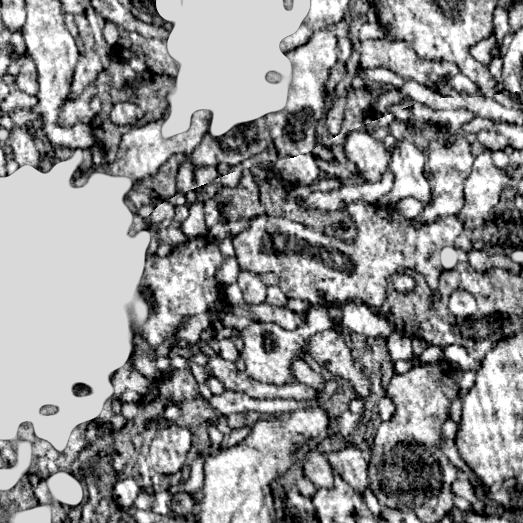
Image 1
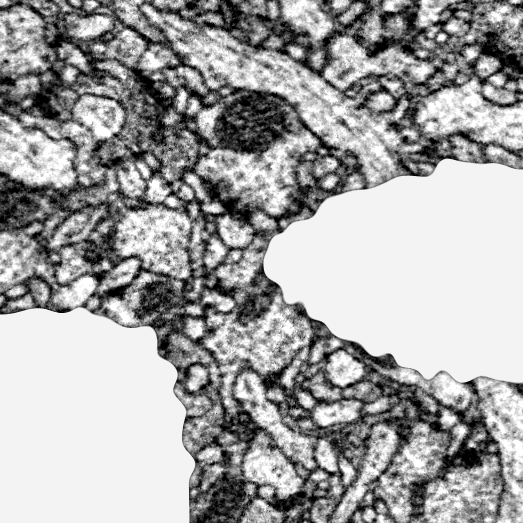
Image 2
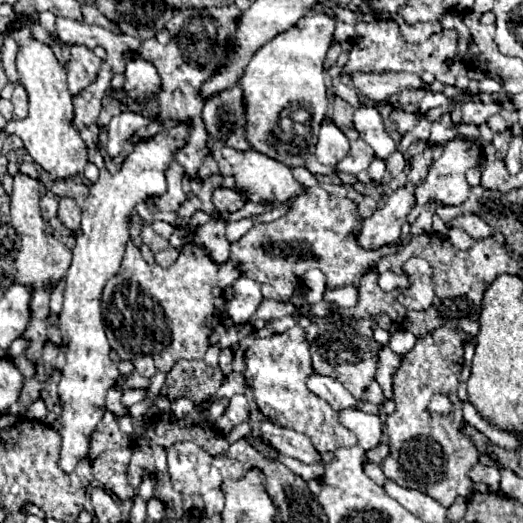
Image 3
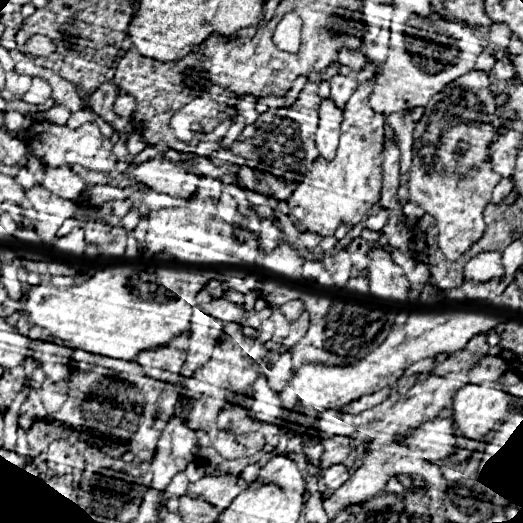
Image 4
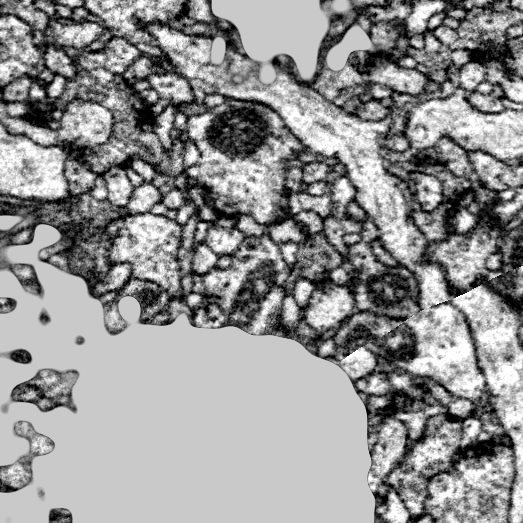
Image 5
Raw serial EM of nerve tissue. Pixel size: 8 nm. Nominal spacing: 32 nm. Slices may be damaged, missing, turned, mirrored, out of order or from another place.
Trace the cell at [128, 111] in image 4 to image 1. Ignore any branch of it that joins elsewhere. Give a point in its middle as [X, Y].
[479, 260]

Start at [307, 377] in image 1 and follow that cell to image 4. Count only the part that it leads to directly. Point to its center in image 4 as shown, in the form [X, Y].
[326, 135]

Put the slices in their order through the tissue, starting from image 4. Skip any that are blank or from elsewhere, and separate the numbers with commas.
4, 3, 2, 5, 1

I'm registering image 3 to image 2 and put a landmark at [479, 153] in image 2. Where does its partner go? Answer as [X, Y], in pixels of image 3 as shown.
[81, 99]

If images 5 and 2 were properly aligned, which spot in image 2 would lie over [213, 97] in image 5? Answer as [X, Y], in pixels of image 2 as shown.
[225, 89]

